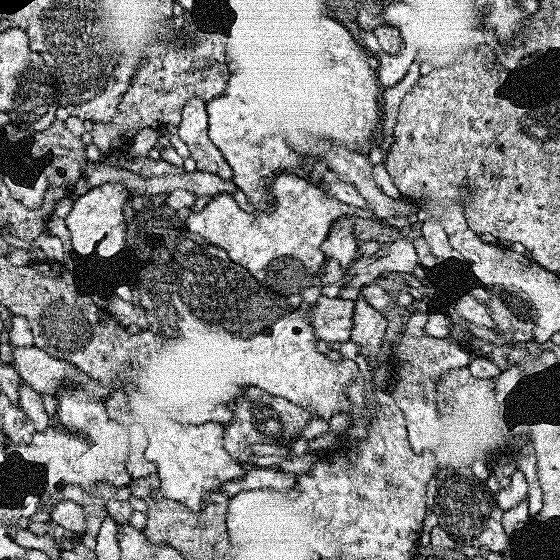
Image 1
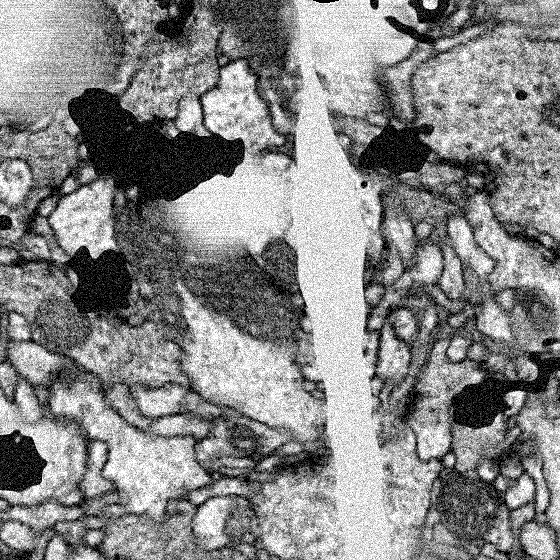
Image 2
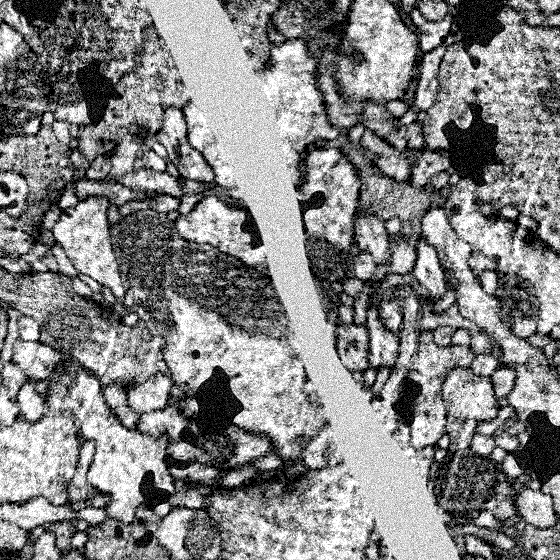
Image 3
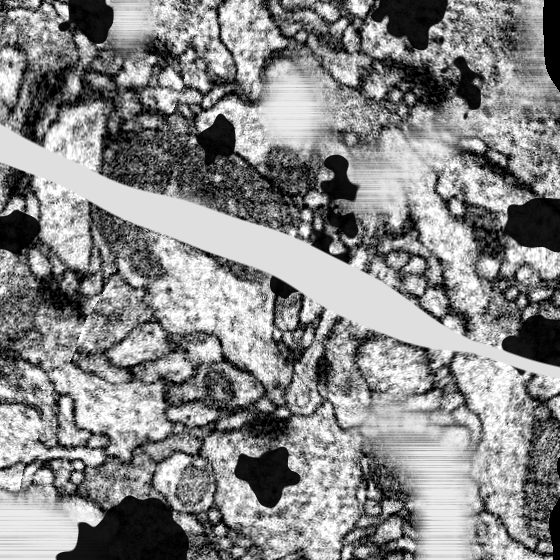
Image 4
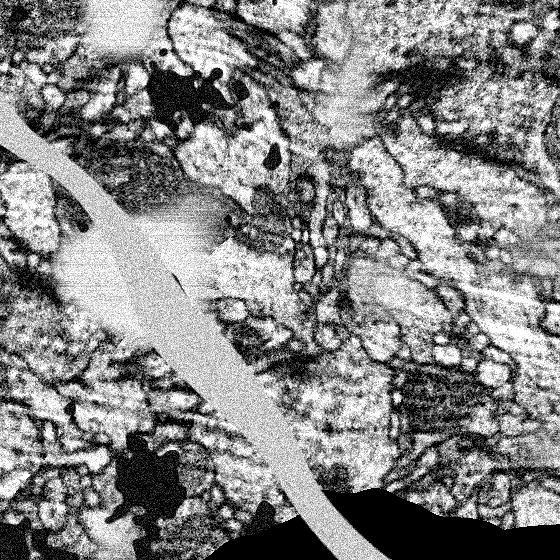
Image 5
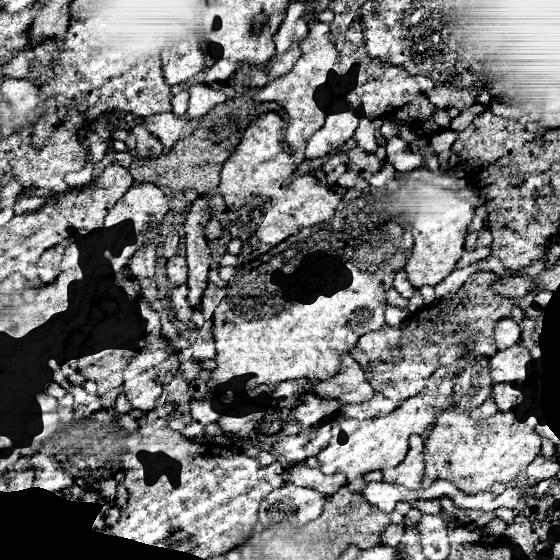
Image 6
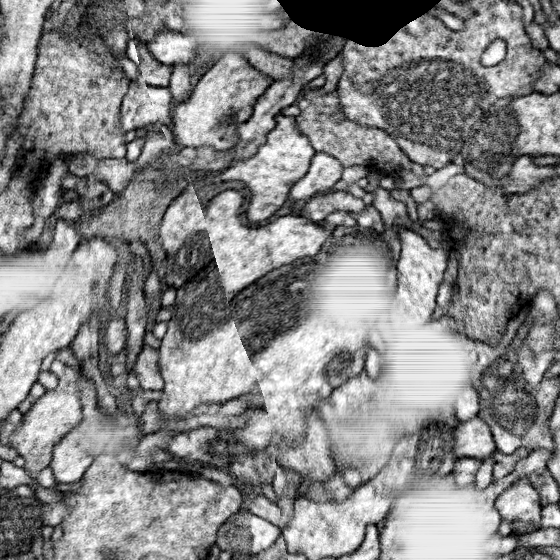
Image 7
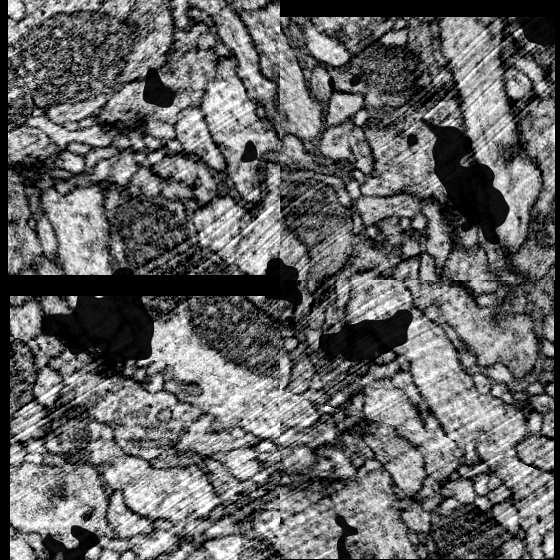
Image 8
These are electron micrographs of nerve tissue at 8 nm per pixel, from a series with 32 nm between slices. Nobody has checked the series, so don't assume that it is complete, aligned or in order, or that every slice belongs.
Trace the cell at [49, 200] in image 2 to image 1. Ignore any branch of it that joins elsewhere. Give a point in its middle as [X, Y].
[61, 210]

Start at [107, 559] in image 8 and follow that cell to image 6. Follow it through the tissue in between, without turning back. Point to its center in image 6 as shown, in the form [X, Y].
[431, 507]

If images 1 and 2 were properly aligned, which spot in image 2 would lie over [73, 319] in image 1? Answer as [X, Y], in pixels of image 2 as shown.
[70, 315]

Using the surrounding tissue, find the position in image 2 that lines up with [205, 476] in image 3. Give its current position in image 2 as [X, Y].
[241, 465]

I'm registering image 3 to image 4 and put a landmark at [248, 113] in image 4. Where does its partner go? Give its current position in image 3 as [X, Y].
[236, 215]

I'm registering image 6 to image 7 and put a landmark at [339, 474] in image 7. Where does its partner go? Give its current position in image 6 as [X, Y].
[377, 394]

